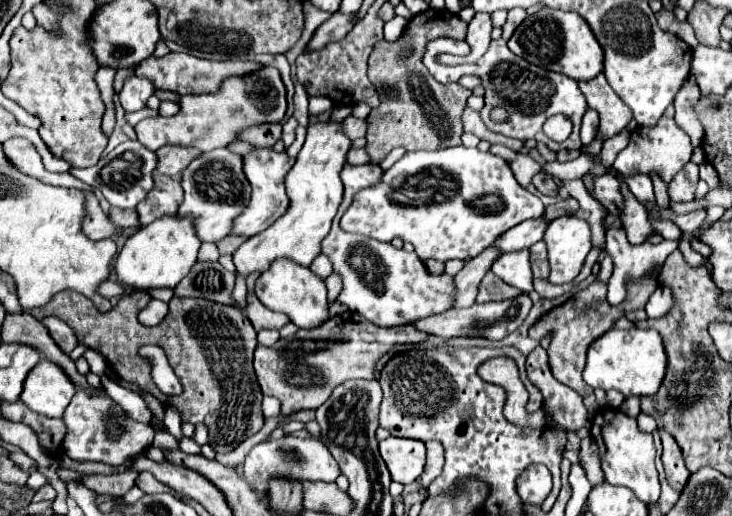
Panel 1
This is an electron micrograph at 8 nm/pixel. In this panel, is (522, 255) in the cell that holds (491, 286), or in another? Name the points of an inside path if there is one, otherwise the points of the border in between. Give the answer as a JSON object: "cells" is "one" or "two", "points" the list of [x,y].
{"cells":"two","points":[[492,271],[503,282],[518,288],[522,293]]}

